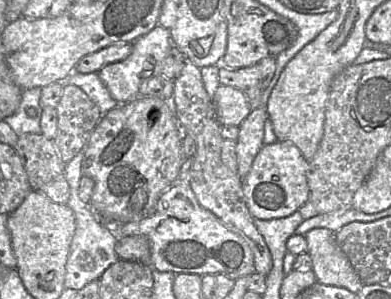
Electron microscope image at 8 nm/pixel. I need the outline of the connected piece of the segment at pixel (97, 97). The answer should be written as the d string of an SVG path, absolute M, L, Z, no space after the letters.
M72 71L65 79L57 81L62 86L72 84L80 87L105 114L119 105L100 78L99 72L83 74Z

